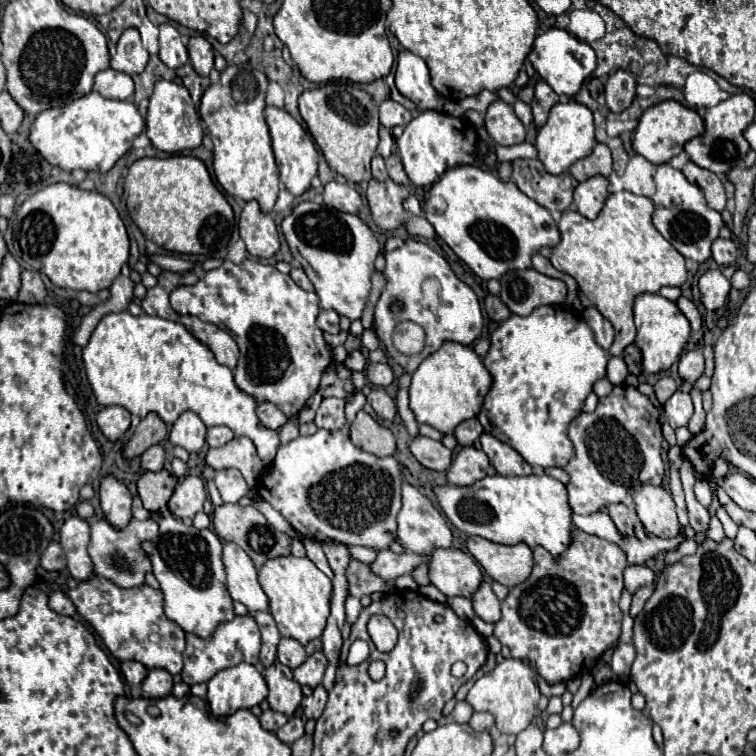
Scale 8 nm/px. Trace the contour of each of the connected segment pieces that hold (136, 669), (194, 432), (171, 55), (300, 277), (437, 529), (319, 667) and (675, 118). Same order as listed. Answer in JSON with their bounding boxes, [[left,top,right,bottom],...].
[[120,662,148,686],[170,412,206,452],[160,24,188,68],[290,268,314,292],[396,482,452,554],[294,652,326,688],[632,100,702,166]]

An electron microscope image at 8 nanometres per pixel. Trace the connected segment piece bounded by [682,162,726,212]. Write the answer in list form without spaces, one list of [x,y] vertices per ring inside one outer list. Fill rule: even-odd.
[[[690,162],[684,166],[682,172],[684,172],[684,176],[686,176],[692,184],[696,184],[696,186],[704,192],[704,198],[706,198],[706,202],[708,202],[708,206],[710,206],[712,210],[722,212],[722,210],[726,208],[724,184],[722,184],[722,180],[720,180],[714,172],[704,170],[704,168],[698,168],[696,164],[690,164]]]

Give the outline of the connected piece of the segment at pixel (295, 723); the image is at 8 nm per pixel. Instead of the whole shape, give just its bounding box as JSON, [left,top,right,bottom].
[276,716,304,744]

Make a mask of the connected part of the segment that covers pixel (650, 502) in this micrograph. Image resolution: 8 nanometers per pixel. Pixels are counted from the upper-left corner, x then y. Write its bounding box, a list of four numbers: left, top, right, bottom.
[634,484,678,538]

